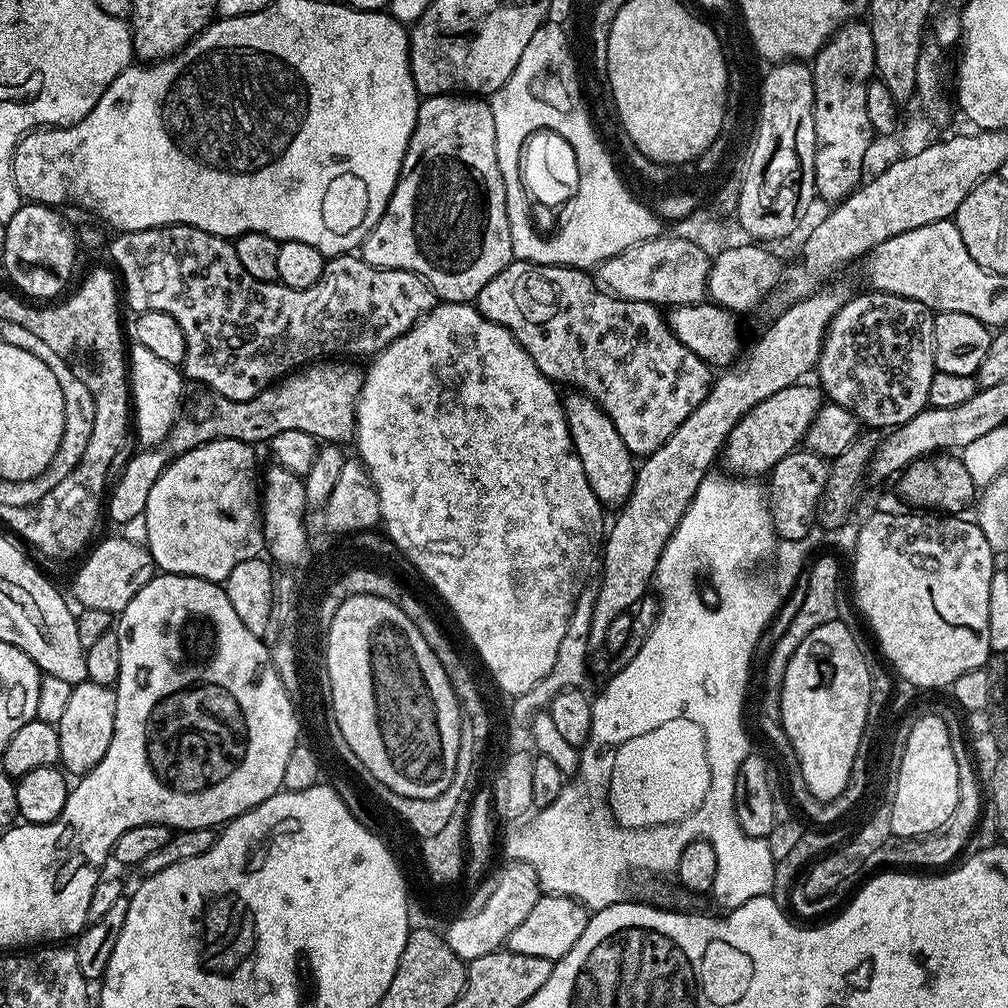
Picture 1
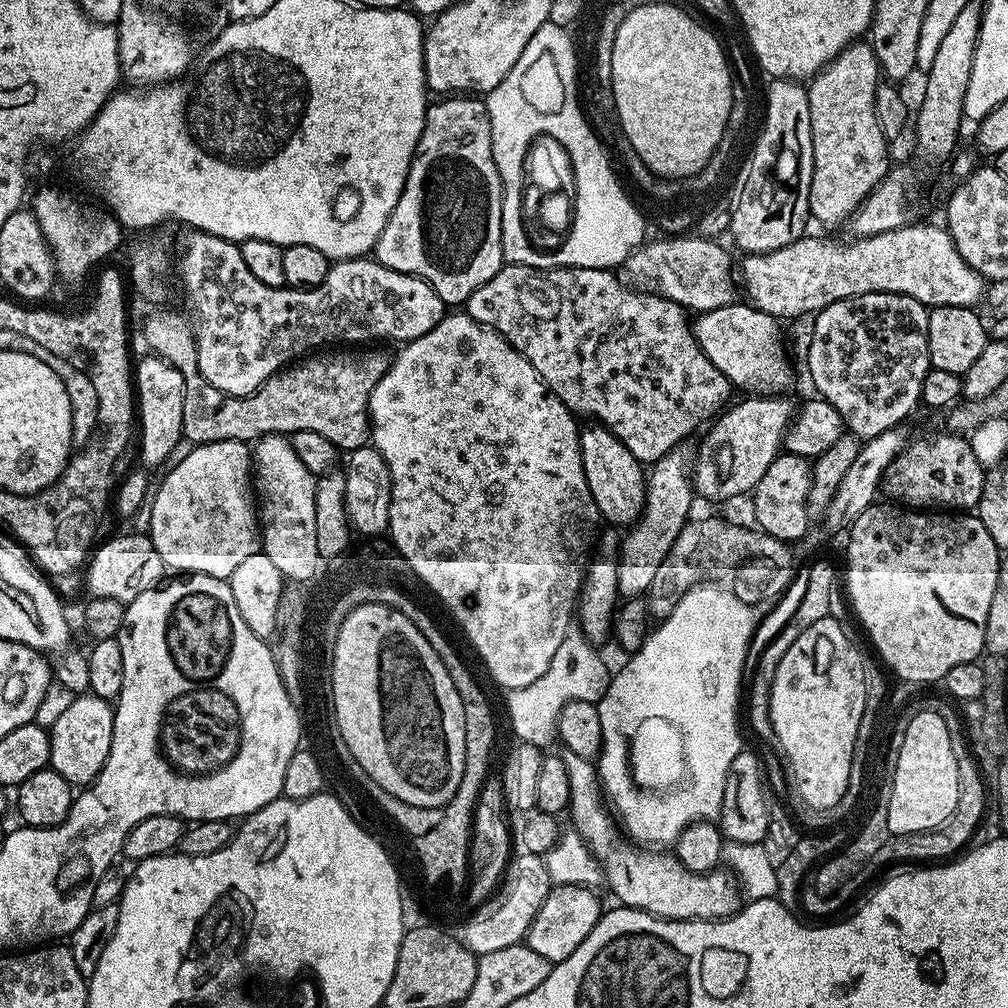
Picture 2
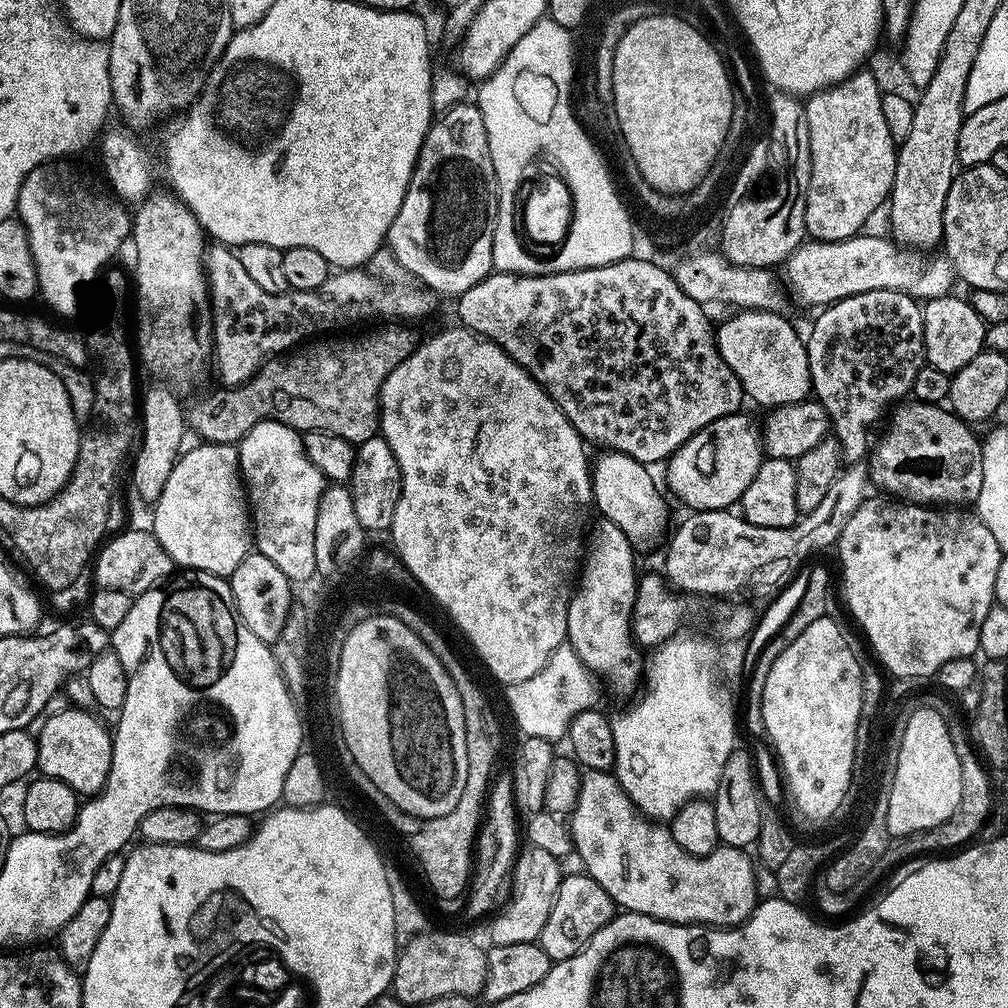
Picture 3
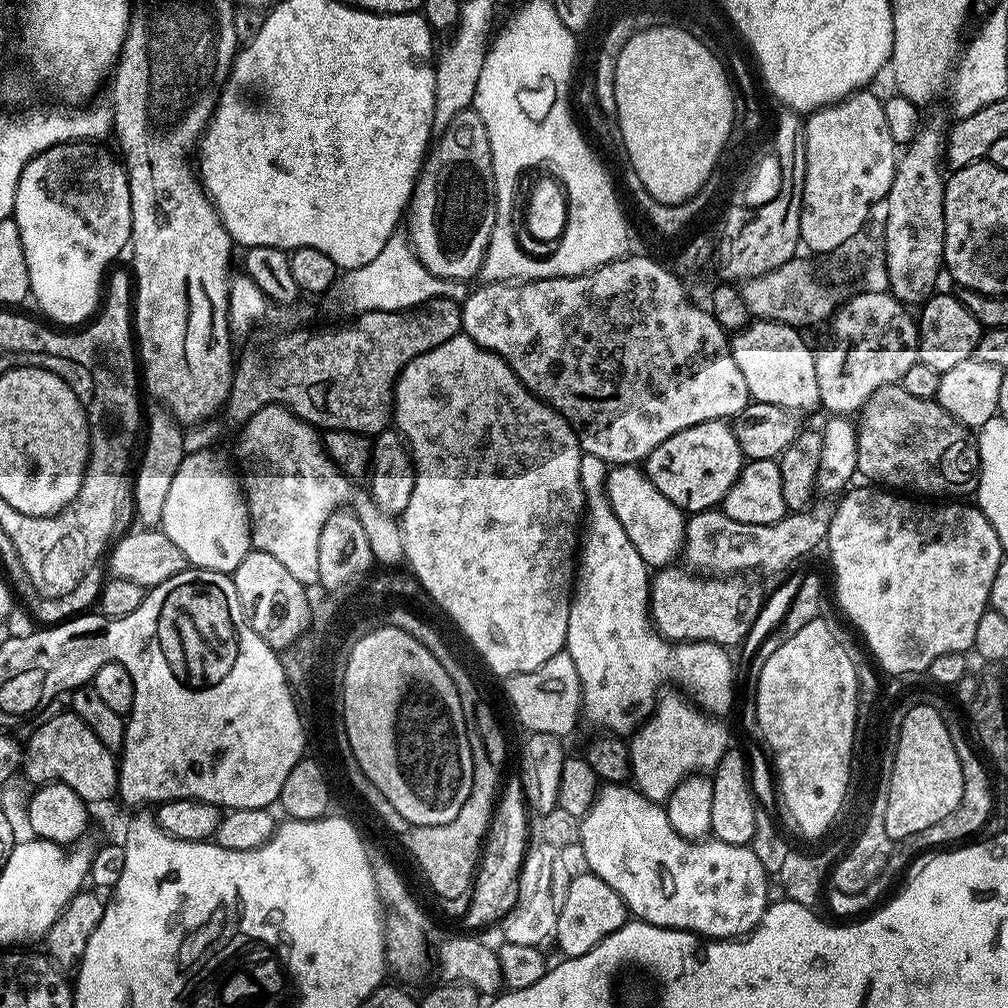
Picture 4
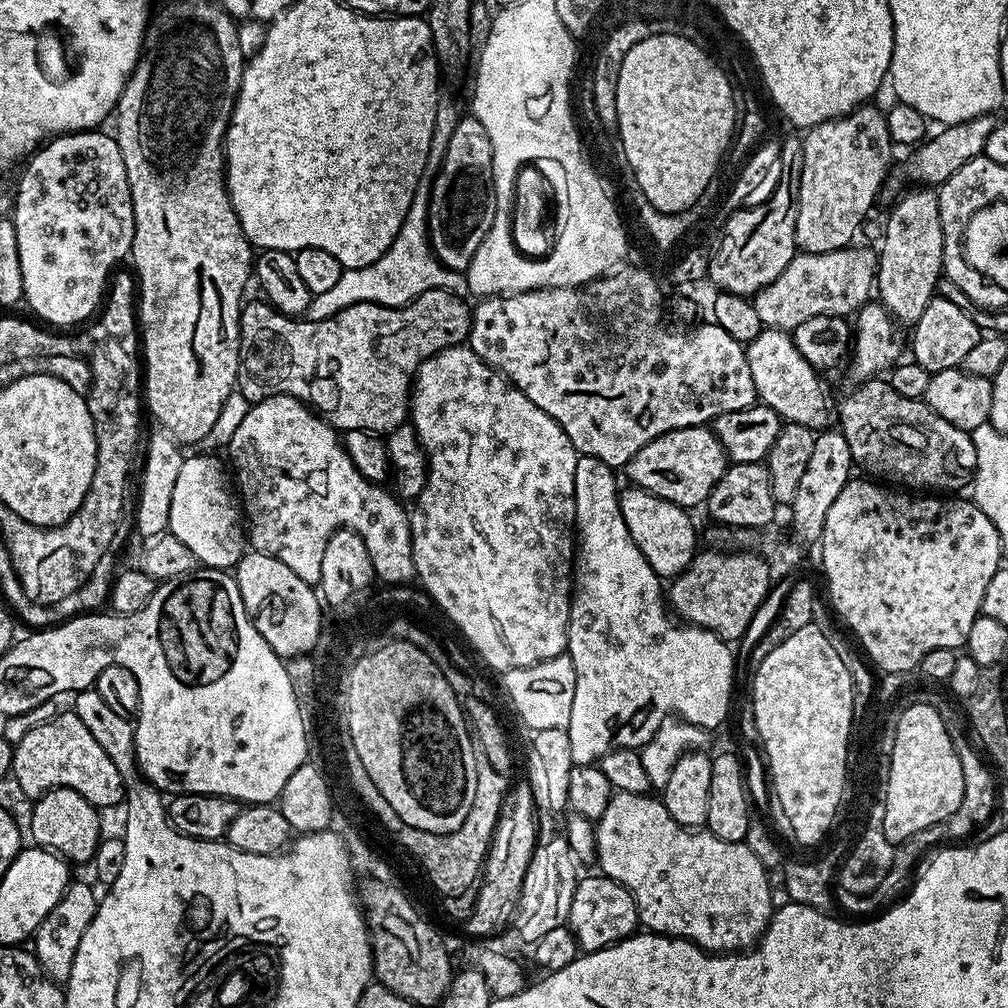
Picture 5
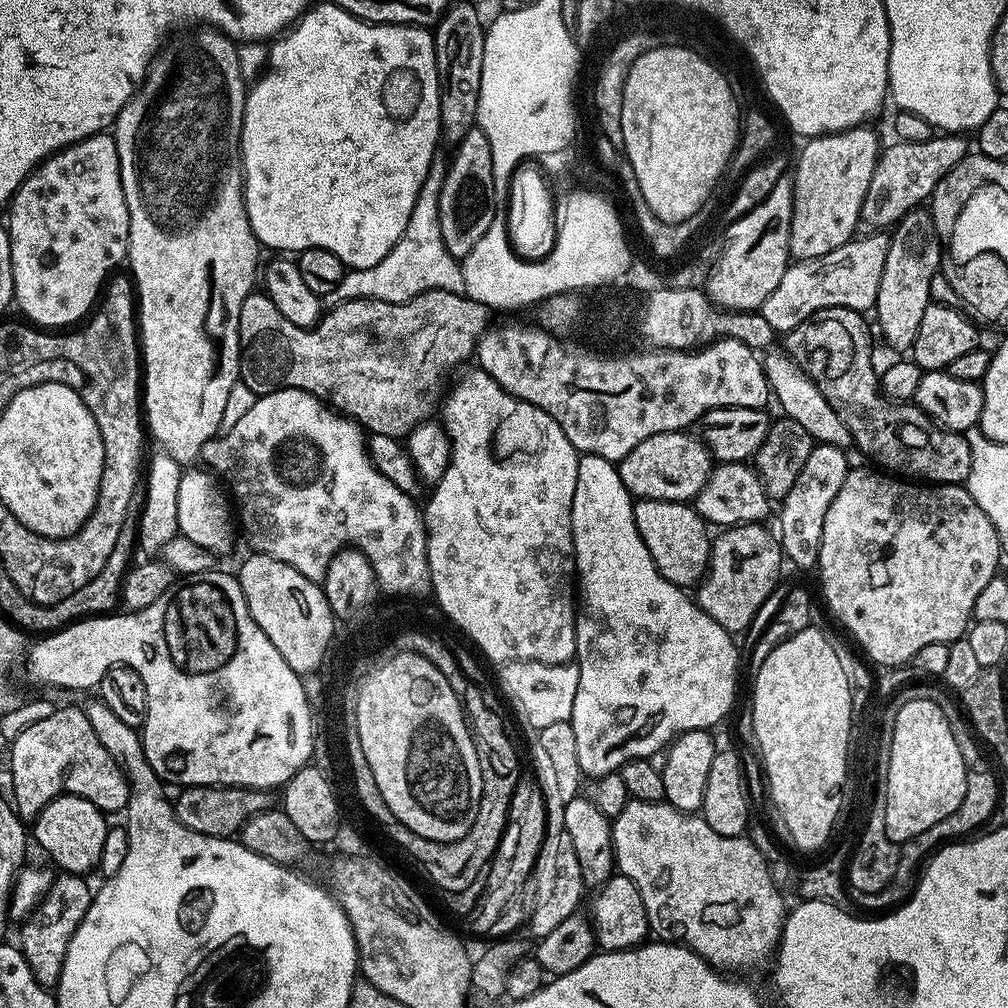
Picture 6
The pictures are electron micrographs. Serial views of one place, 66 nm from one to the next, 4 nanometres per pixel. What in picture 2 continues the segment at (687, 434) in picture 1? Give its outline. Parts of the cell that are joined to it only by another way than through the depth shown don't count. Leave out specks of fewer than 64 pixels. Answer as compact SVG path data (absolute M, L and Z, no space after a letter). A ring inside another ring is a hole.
M691 443L677 444L670 449L664 457L651 465L646 476L646 487L644 490L644 510L640 513L639 519L629 527L629 532L622 536L618 544L616 554L616 592L621 599L637 599L647 593L650 585L653 584L654 576L659 566L668 556L673 548L678 534L689 523L692 512L692 496L694 497L694 448Z

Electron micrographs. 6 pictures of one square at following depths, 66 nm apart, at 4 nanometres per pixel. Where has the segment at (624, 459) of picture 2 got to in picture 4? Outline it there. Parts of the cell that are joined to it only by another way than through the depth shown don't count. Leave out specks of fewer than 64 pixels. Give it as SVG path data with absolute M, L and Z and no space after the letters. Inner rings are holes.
M634 464L609 467L605 494L618 522L622 522L622 530L626 530L630 542L634 542L634 550L642 554L649 569L667 568L675 561L672 560L675 556L677 559L683 553L686 513L674 506L674 502L670 502L670 498L666 498L666 494L662 494L662 490L654 486L654 482L650 482L643 467Z

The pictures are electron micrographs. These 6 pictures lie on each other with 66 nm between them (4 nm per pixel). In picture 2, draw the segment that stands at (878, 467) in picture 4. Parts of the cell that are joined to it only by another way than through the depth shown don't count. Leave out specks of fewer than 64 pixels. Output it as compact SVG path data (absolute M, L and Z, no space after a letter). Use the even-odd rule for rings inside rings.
M951 431L920 436L890 462L884 471L882 492L889 501L912 510L972 510L984 493L986 468L978 462L971 443Z

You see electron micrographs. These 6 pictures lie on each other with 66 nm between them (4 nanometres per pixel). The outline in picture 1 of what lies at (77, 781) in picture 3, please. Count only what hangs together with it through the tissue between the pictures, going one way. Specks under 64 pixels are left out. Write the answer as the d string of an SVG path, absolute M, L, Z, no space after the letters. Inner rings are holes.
M90 679L73 687L70 703L67 704L59 724L56 725L58 746L60 747L60 764L65 773L79 778L84 773L94 770L94 766L98 766L98 762L102 762L106 750L110 750L115 717L115 687L95 684Z

